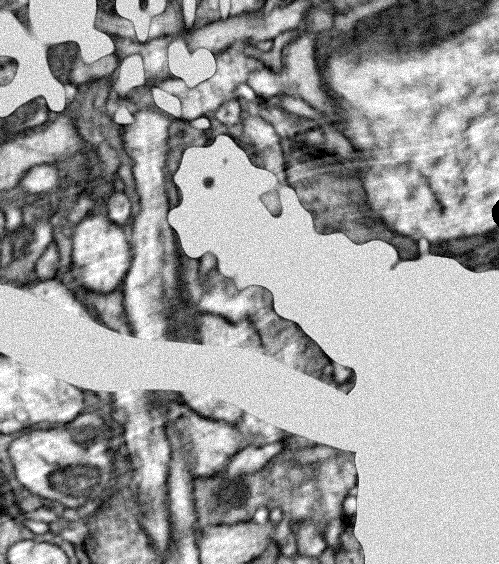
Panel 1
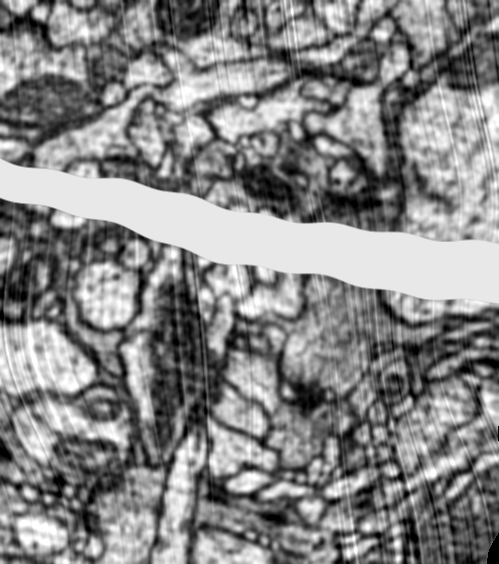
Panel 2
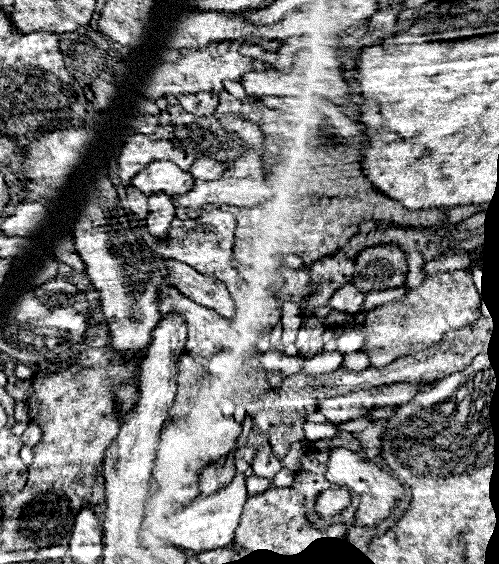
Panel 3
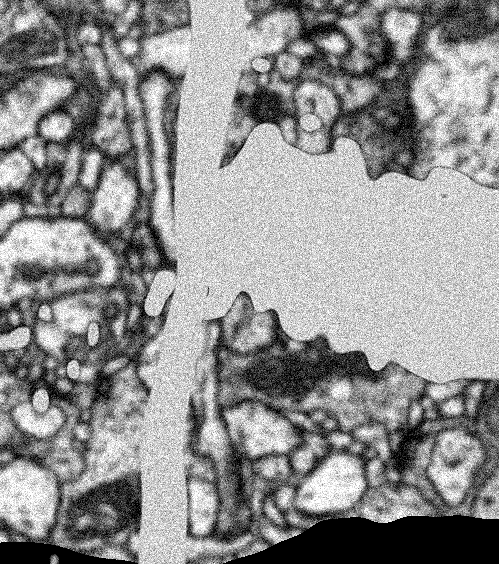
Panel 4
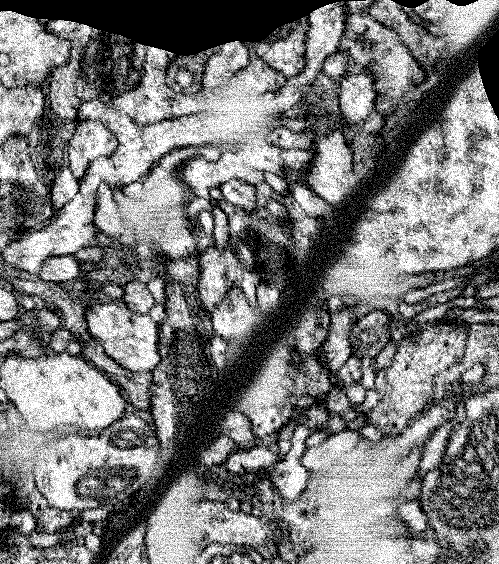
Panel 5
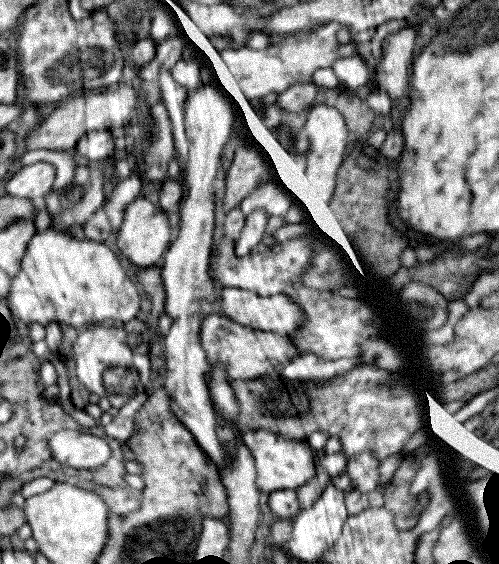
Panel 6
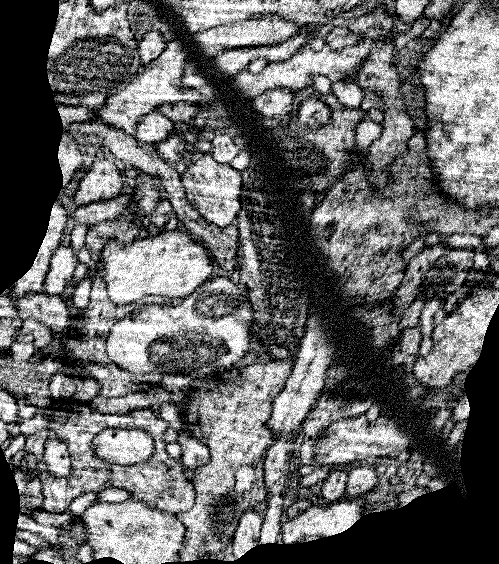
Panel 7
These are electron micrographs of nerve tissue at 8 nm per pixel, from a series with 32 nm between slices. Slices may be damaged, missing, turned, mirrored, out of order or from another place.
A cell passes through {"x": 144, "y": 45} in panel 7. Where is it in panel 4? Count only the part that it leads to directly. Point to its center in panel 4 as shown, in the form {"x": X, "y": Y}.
{"x": 90, "y": 34}

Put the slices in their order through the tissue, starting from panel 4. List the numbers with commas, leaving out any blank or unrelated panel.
4, 6, 1, 3, 2, 5, 7

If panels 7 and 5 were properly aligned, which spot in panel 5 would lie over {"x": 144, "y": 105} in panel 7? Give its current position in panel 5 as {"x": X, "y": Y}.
{"x": 55, "y": 249}

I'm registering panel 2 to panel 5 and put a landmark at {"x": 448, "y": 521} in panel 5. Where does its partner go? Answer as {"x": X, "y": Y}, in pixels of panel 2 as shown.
{"x": 423, "y": 558}

